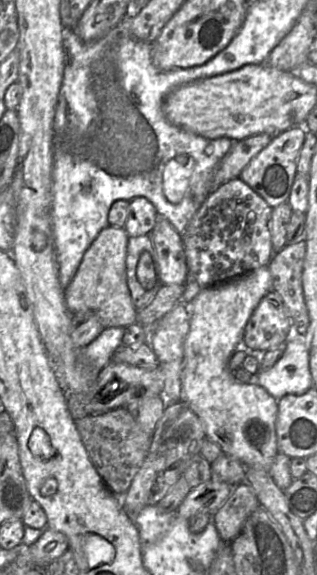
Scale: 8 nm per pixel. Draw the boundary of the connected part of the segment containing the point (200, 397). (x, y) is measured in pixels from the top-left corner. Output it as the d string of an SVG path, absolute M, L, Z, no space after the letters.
M268 266L259 267L245 275L224 283L202 287L189 304L190 328L184 342L181 366L181 401L185 402L201 420L206 438L215 442L221 451L238 459L245 467L270 468L278 455L276 419L278 400L258 384L242 384L235 380L228 361L238 348L248 350L242 343L245 326L262 298L272 290Z

